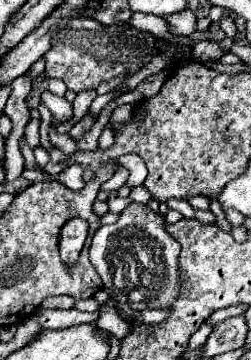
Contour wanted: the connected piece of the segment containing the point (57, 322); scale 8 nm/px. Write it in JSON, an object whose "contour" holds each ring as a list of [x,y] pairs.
{"contour":[[[75,308],[71,310],[45,310],[41,314],[35,314],[35,320],[45,328],[45,330],[57,330],[57,328],[71,328],[77,324],[95,324],[99,318],[99,312],[85,314]]]}

